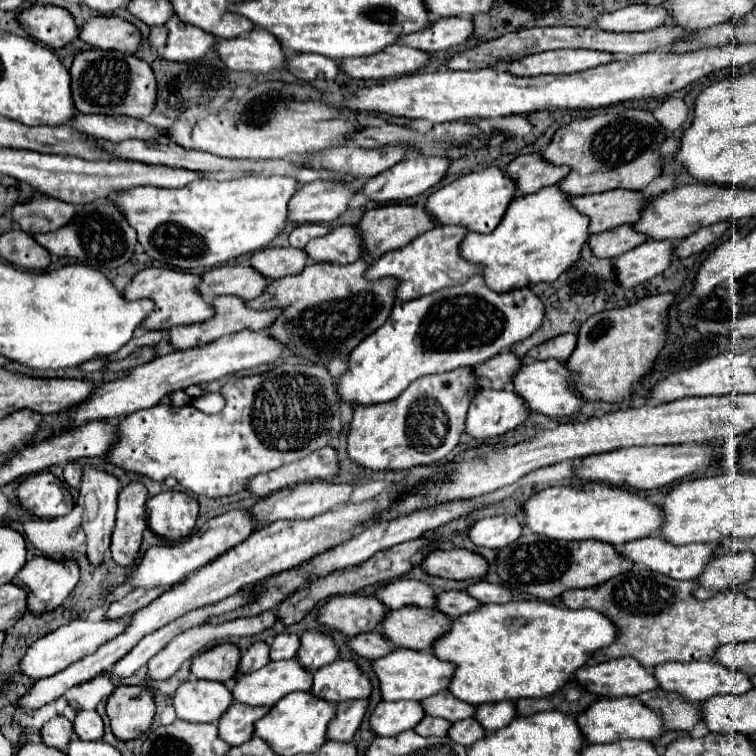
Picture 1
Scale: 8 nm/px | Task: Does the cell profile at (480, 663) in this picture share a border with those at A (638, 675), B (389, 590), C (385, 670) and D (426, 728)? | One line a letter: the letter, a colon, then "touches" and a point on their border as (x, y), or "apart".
A: touches (579, 668)
B: apart
C: touches (446, 660)
D: apart

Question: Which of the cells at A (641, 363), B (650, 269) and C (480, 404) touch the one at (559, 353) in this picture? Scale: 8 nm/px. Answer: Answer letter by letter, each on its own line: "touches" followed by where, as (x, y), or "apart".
A: touches (574, 348)
B: apart
C: apart

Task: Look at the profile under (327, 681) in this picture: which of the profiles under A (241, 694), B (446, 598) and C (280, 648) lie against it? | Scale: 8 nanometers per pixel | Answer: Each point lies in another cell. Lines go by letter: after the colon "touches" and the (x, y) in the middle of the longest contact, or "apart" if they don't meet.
A: touches (313, 681)
B: apart
C: apart

